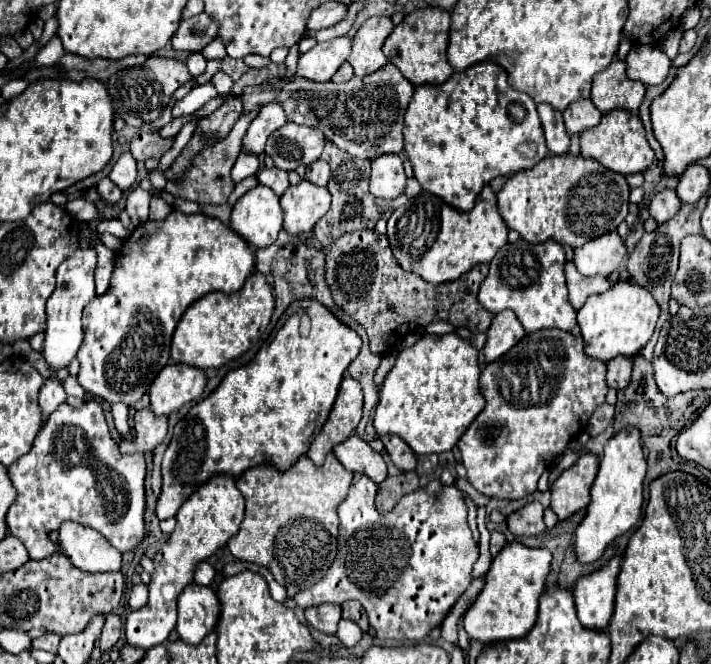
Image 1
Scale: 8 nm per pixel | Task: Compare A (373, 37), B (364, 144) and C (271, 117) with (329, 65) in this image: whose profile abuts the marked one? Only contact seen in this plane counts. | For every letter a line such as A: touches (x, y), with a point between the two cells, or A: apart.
A: touches (351, 49)
B: touches (312, 80)
C: apart

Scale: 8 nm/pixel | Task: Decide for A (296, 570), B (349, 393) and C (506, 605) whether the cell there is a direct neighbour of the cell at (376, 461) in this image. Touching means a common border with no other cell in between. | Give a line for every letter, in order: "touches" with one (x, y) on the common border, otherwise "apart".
A: touches (342, 464)
B: touches (343, 441)
C: apart

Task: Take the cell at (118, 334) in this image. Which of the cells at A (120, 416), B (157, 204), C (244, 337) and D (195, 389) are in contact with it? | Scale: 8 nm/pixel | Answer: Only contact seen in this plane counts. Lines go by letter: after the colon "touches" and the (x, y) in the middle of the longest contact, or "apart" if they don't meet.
A: touches (121, 402)
B: touches (161, 219)
C: touches (195, 301)
D: touches (155, 377)

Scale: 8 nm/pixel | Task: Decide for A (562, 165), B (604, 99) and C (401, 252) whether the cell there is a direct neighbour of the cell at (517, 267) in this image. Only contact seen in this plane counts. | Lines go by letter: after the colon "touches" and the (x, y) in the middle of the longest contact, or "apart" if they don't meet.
A: touches (542, 242)
B: apart
C: touches (497, 251)

